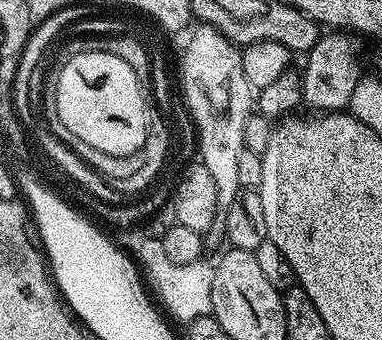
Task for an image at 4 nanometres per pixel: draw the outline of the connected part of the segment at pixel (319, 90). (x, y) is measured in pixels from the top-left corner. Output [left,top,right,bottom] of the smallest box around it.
[301,30,364,114]

